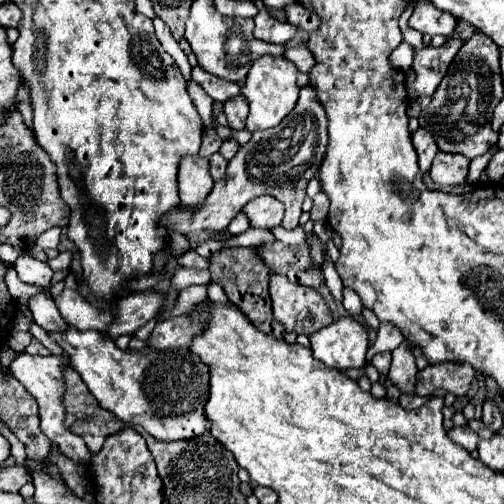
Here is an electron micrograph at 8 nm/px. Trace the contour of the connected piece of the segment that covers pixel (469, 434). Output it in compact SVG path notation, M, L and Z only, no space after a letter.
M463 426L463 428L451 428L449 432L449 438L453 442L457 442L459 446L463 446L467 452L473 452L477 448L477 442L479 442L479 436L469 428L469 426Z

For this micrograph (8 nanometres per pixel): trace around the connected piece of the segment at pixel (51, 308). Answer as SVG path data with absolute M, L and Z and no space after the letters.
M37 294L29 302L29 310L33 312L35 322L45 330L45 332L65 332L67 322L59 316L55 302L49 300L45 294Z

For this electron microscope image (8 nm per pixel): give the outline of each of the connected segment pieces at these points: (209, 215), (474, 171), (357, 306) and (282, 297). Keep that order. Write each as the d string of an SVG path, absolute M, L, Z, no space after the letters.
M305 86L299 92L297 106L279 126L263 132L255 132L253 138L239 148L239 152L227 166L225 180L213 184L201 208L197 208L197 212L191 212L191 208L183 208L183 204L179 204L179 208L171 212L171 216L167 216L167 228L181 234L191 234L197 230L223 231L227 228L227 224L243 210L247 202L263 194L271 194L285 206L281 225L285 229L296 228L301 216L301 204L305 200L307 182L317 176L325 148L327 148L325 110L319 104L315 92L309 86Z
M493 146L488 152L485 154L473 159L469 166L469 174L467 177L467 183L470 185L477 184L482 172L485 170L488 162L492 158L492 156L497 152L498 146Z
M350 288L343 289L343 306L352 316L359 315L364 308L358 294Z
M273 274L269 294L273 300L273 314L287 332L309 336L333 322L331 310L315 288L293 284L285 276Z

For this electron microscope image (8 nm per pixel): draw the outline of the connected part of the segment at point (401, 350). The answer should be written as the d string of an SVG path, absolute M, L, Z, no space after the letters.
M403 340L401 346L393 350L393 362L387 376L399 390L413 392L417 366L415 366L415 356L413 356L413 346L407 340Z

